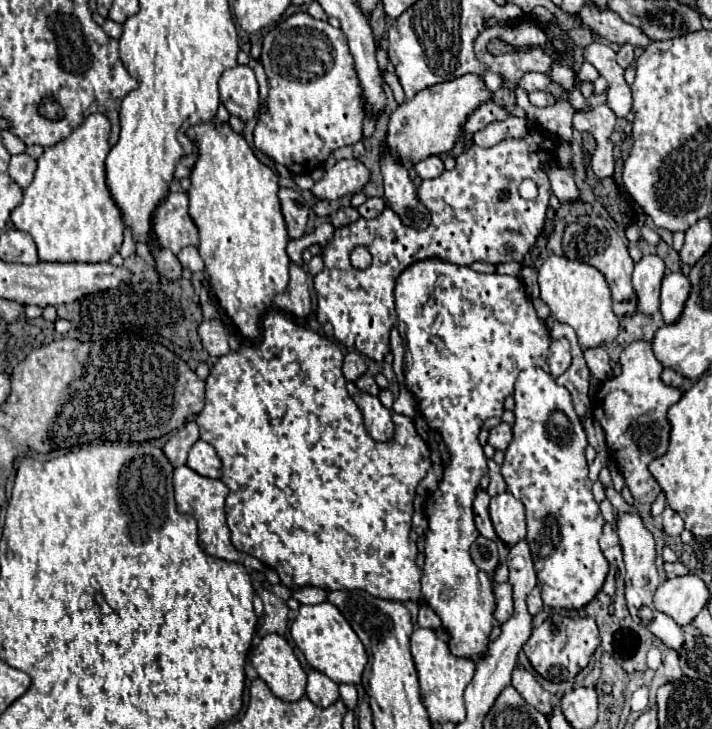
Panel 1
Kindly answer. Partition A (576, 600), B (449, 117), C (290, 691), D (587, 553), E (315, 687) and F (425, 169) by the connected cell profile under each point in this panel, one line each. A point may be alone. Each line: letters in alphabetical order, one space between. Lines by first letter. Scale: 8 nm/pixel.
A D
B
C
E
F

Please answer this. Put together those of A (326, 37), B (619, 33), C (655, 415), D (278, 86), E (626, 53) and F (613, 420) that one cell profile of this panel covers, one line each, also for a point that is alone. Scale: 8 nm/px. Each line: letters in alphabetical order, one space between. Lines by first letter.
A D
B
C F
E

